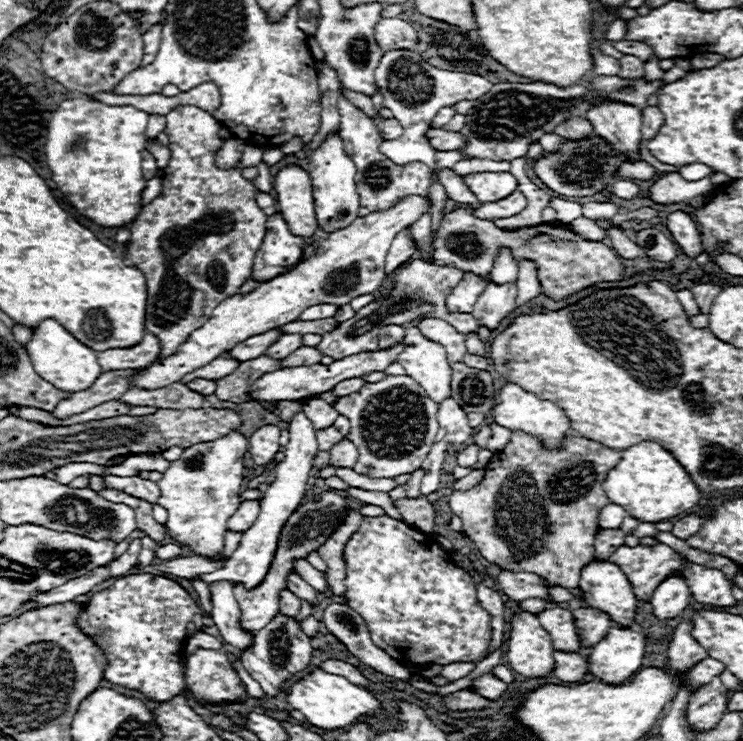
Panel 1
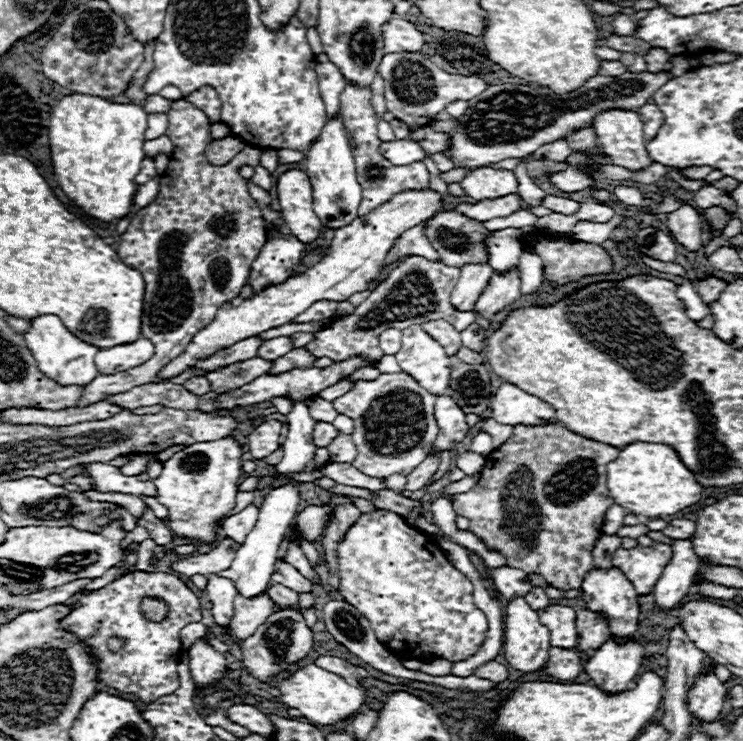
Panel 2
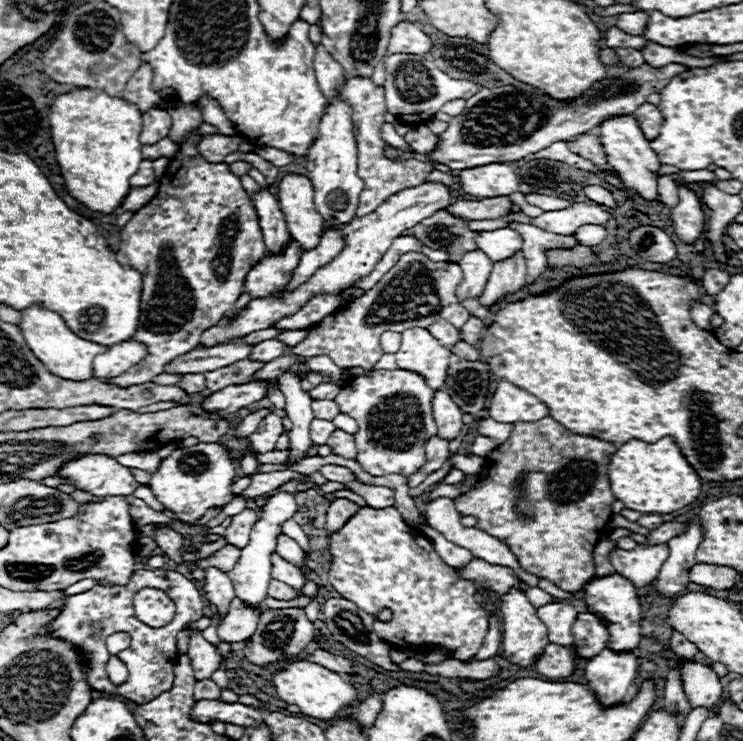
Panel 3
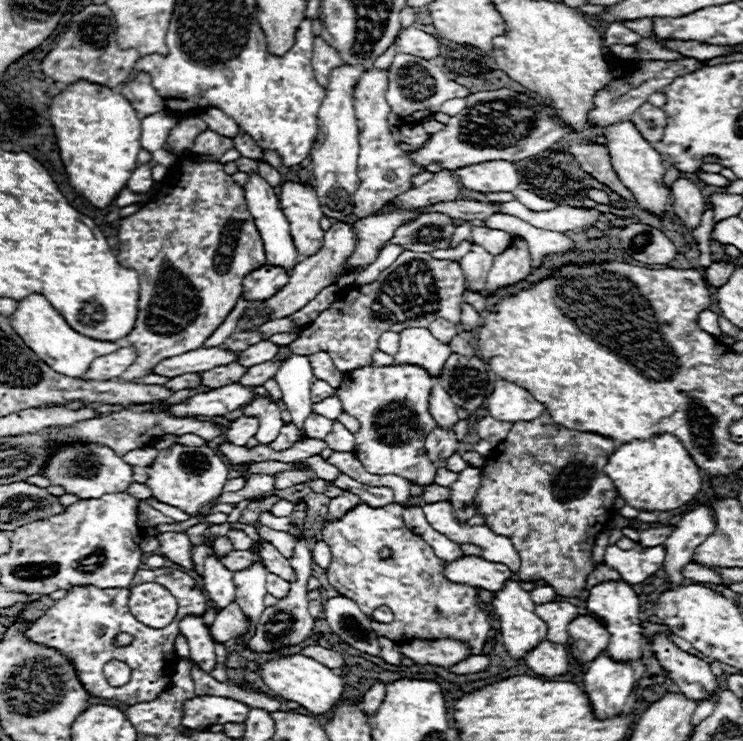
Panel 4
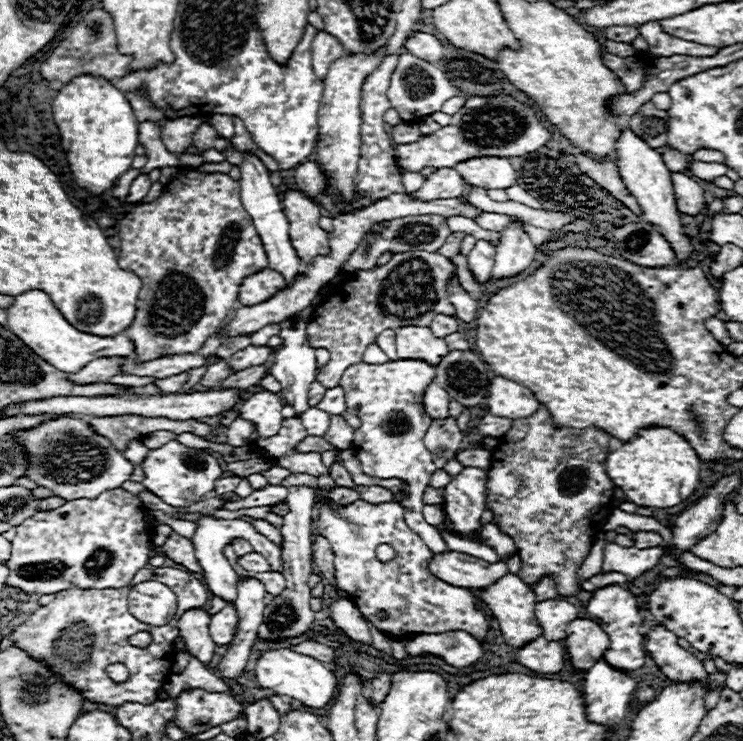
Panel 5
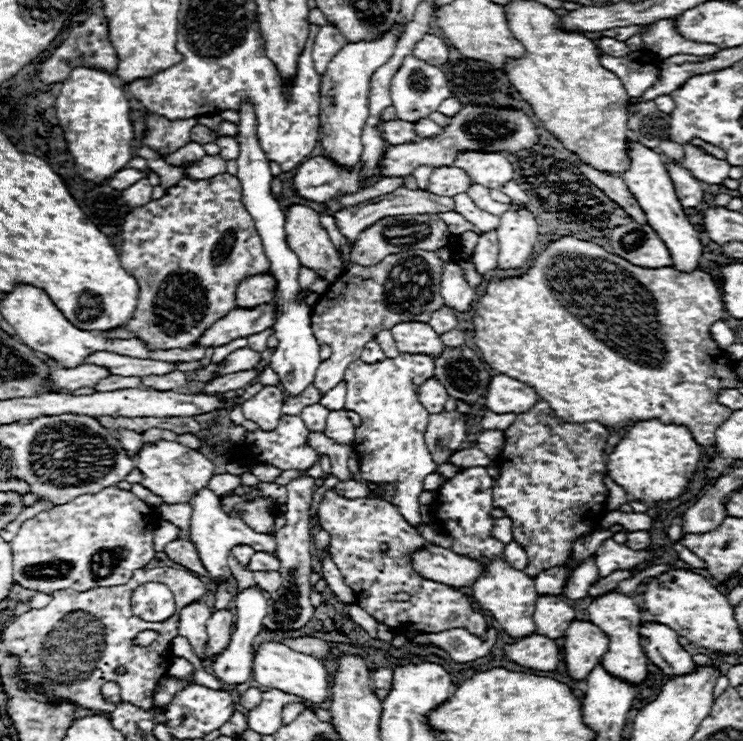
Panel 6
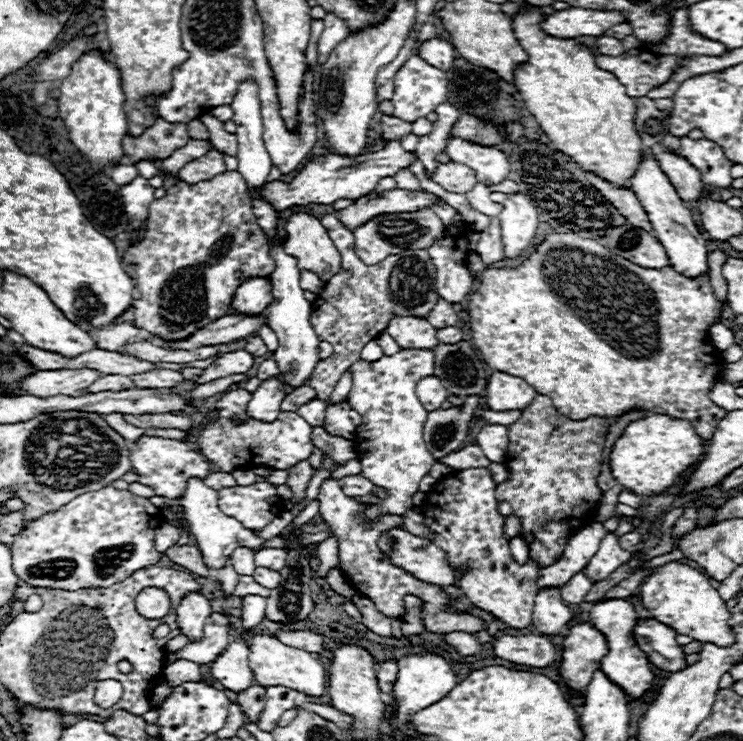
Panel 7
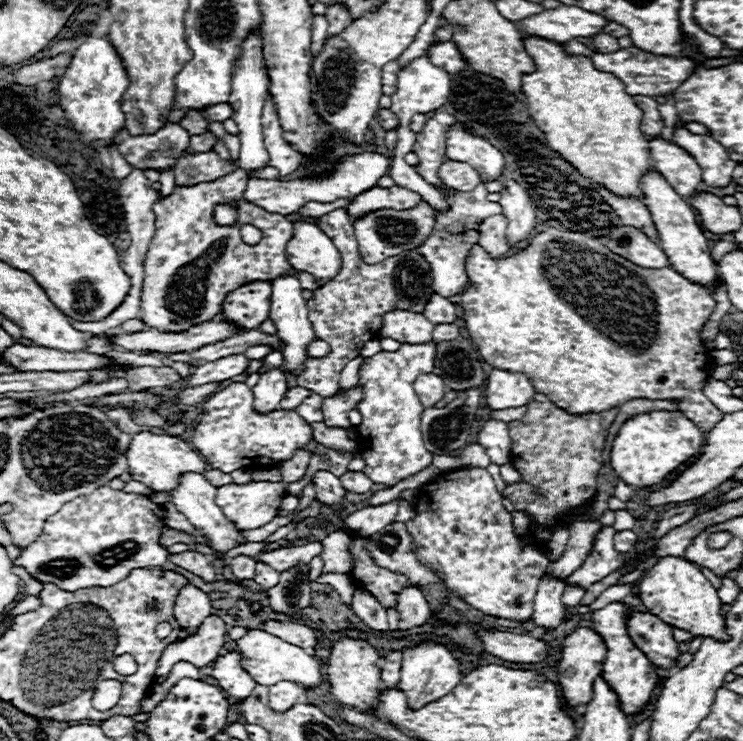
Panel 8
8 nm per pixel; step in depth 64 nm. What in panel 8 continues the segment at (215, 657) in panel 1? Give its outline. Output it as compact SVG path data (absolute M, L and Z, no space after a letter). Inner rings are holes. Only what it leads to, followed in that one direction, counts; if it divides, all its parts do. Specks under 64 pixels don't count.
M190 584L178 592L174 616L180 624L180 628L184 628L188 634L196 632L198 626L204 622L204 618L208 618L210 614L212 614L210 598L202 590L198 590L196 586Z

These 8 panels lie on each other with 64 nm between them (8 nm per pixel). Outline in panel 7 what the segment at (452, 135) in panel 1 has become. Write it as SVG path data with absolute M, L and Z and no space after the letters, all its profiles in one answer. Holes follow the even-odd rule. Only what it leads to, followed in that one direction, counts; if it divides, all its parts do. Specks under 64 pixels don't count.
M382 116L380 126L382 126L382 138L386 142L400 140L402 136L408 136L412 132L412 124L402 122L400 118L394 118L394 116Z

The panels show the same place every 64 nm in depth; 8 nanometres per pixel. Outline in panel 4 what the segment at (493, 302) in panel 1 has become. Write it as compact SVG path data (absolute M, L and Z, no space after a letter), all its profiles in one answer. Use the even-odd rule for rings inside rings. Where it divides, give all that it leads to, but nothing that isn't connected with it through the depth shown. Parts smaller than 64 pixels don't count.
M518 236L518 242L512 248L494 258L494 266L488 274L488 282L486 288L482 290L482 296L490 296L498 288L522 282L526 280L528 274L530 274L530 254L526 242Z

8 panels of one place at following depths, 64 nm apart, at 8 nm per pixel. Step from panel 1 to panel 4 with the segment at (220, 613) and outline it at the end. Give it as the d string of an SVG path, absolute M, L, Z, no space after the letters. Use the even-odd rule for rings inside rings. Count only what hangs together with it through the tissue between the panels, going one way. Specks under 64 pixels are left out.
M216 556L206 558L202 582L204 582L204 590L206 590L208 600L212 600L220 610L226 608L230 602L235 601L233 571L224 568L216 560Z

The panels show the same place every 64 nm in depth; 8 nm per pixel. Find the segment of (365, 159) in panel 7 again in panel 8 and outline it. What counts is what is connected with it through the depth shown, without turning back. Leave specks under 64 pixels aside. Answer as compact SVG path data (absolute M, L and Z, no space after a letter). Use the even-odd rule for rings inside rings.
M364 152L364 154L354 154L354 156L342 156L332 164L330 170L324 170L324 172L312 174L312 176L304 176L304 178L296 178L290 182L252 178L248 182L244 198L268 212L286 216L286 214L292 214L294 210L298 210L300 206L304 206L306 202L334 202L338 198L356 198L358 194L376 186L378 180L388 174L390 162L392 162L392 154L384 156L384 154L376 154L376 152Z

